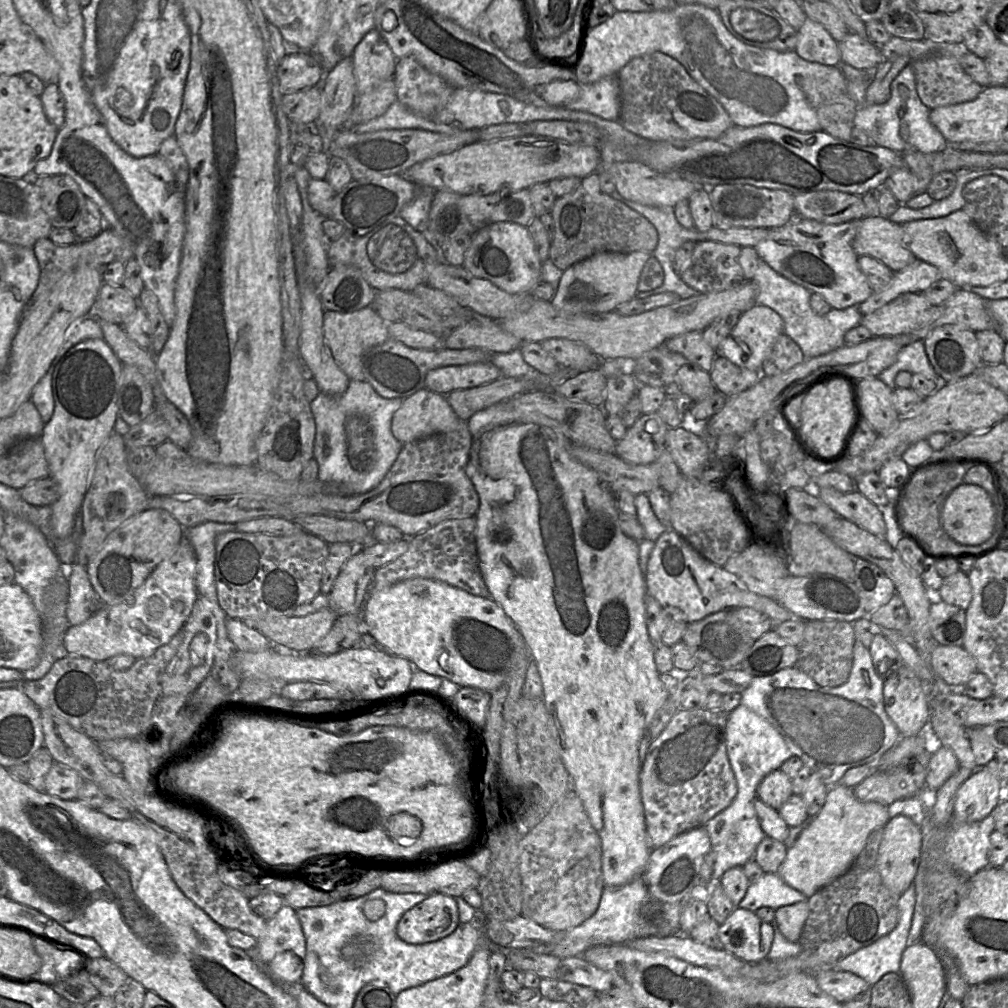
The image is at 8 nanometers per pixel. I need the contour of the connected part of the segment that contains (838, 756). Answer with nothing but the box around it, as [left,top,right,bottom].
[741,615,901,787]

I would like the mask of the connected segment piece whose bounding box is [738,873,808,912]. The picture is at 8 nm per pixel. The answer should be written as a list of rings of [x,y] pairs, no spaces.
[[[765,873],[749,885],[738,907],[755,912],[761,907],[776,910],[785,905],[807,901],[808,897],[789,886],[777,873]]]

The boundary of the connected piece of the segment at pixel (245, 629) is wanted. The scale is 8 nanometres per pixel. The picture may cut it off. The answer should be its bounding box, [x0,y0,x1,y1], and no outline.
[226,617,273,652]

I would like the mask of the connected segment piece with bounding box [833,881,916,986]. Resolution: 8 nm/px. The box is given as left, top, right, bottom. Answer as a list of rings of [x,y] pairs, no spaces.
[[[913,883],[901,895],[898,902],[899,921],[896,927],[887,935],[879,938],[872,944],[865,946],[856,952],[837,961],[833,967],[840,971],[851,972],[863,980],[870,986],[875,985],[885,974],[900,971],[902,954],[908,946],[908,935],[912,925],[912,916],[915,908],[915,885]]]

